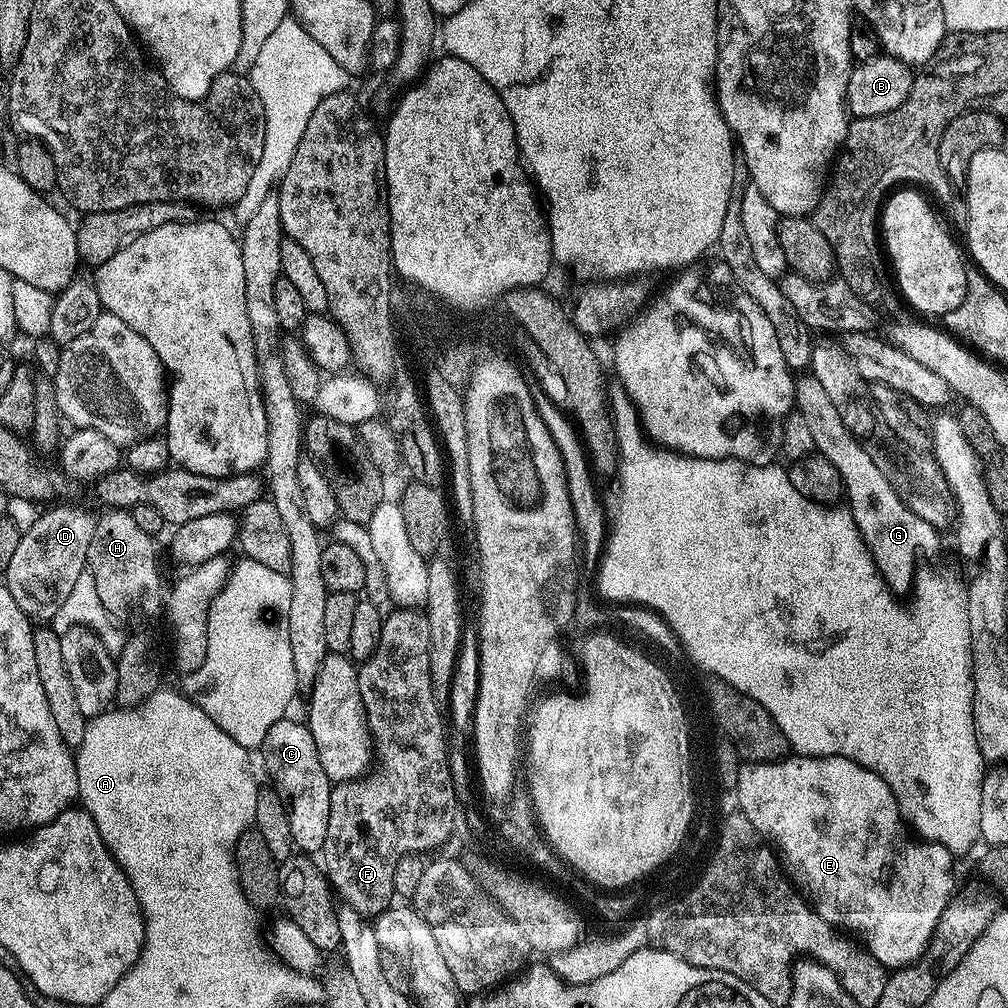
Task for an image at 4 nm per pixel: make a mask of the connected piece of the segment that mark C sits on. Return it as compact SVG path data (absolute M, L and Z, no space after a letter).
M285 718L270 726L262 745L264 768L268 771L271 787L284 799L290 818L290 834L293 845L301 853L316 854L326 842L326 826L330 826L330 794L334 784L328 779L322 762L318 759L318 746L314 746L314 734L307 723L300 724L293 718Z

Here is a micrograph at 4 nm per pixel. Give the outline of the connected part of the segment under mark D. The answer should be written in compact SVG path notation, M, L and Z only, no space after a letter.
M72 504L56 506L40 515L20 536L17 549L4 569L4 583L18 606L30 612L38 608L54 608L66 600L74 590L78 578L86 571L90 542L93 541L97 517L91 512Z

